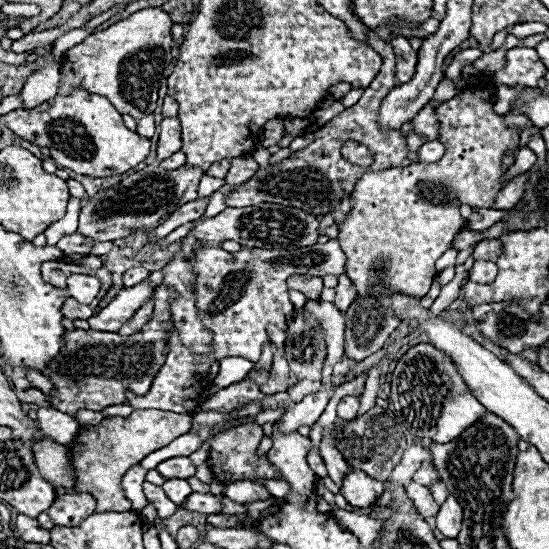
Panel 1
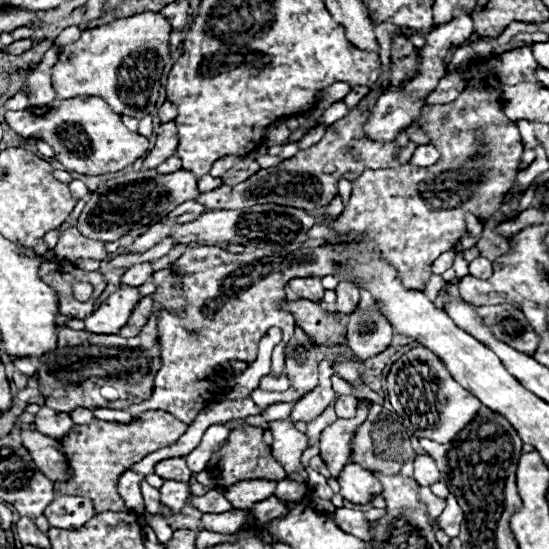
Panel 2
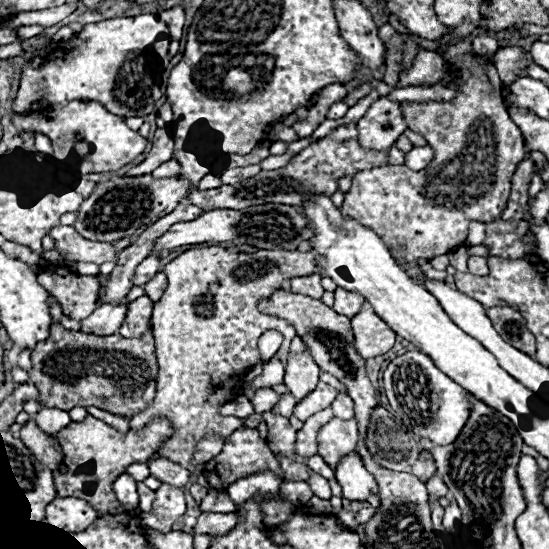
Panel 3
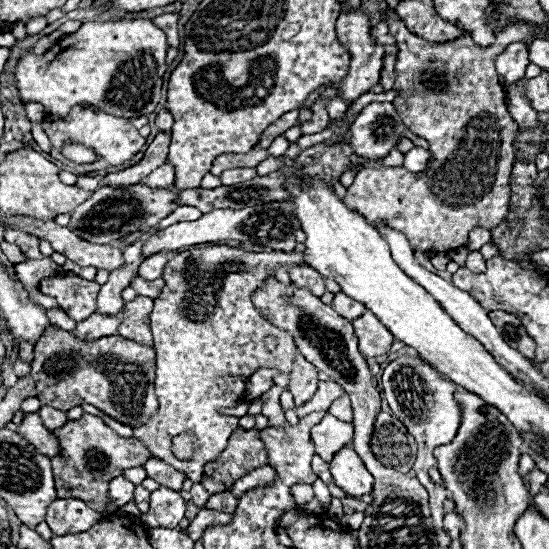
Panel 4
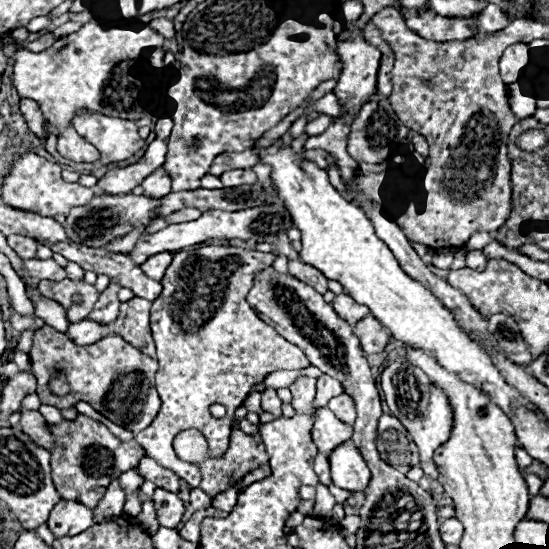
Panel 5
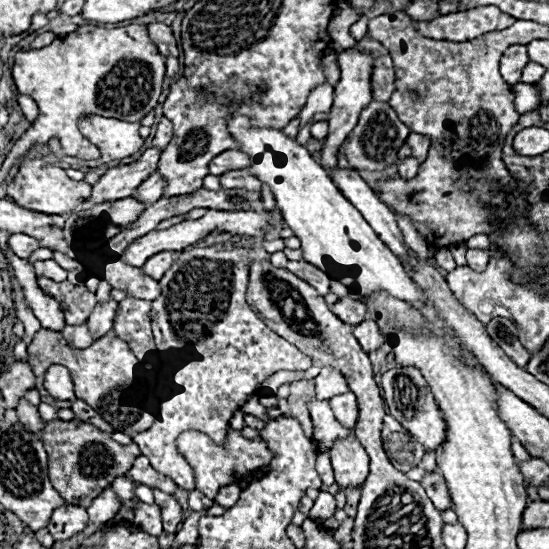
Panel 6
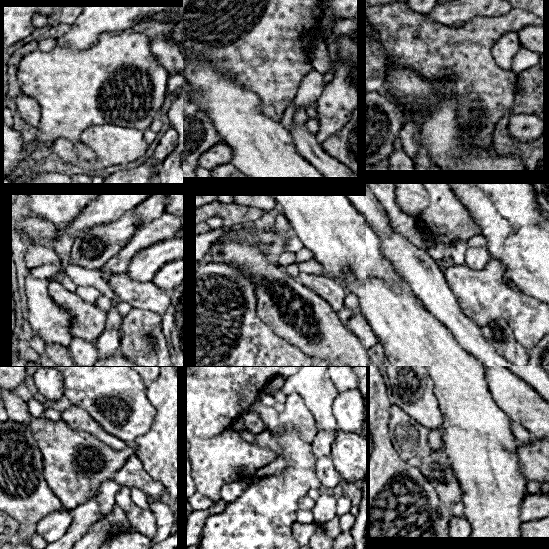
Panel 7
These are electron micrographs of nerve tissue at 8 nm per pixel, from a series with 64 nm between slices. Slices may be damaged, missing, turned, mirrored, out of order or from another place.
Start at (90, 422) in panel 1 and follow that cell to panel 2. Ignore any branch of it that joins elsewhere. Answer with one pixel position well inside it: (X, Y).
(81, 416)

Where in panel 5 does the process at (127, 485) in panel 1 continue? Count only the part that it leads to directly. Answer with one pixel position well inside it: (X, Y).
(110, 508)

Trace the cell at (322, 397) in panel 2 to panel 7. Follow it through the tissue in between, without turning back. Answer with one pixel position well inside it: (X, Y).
(339, 372)

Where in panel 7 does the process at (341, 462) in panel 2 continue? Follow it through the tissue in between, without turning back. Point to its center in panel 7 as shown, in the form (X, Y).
(309, 381)

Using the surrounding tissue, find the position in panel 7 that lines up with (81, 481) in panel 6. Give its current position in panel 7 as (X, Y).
(75, 481)

